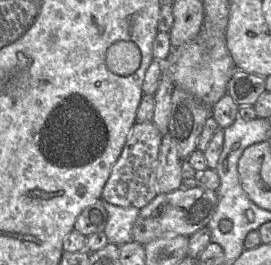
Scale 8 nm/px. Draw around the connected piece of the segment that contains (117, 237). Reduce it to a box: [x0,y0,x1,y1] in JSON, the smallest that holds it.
[102,200,140,246]

